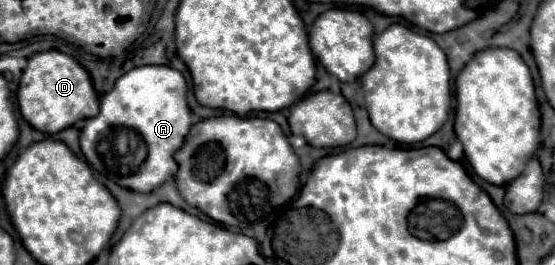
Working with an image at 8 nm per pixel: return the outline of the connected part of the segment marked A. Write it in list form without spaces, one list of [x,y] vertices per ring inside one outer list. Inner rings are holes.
[[[142,65],[124,73],[116,81],[114,89],[102,97],[100,113],[88,119],[82,127],[80,147],[90,167],[104,177],[117,181],[120,186],[138,193],[148,193],[168,181],[170,175],[174,175],[178,169],[172,155],[176,149],[180,149],[192,125],[186,93],[188,85],[184,75],[166,65]],[[110,127],[130,127],[138,131],[138,149],[122,149],[122,175],[118,171],[114,173],[114,169],[118,169],[118,161],[114,163],[112,157],[118,157],[118,135],[116,131],[112,133]]]

